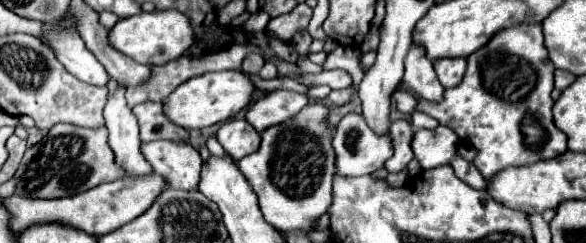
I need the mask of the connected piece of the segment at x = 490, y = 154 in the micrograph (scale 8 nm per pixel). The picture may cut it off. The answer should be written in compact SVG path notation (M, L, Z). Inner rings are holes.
M518 23L496 33L480 51L468 57L468 69L462 83L454 89L446 89L442 103L432 105L426 101L418 101L416 109L434 117L440 125L454 129L460 135L464 145L476 147L478 157L474 159L474 165L488 179L508 165L528 165L542 159L552 159L566 151L566 135L554 125L554 119L552 119L552 105L554 105L550 97L552 89L554 89L554 65L548 59L548 51L544 49L542 23ZM526 115L532 115L548 135L540 147L530 147L524 141L522 121Z

